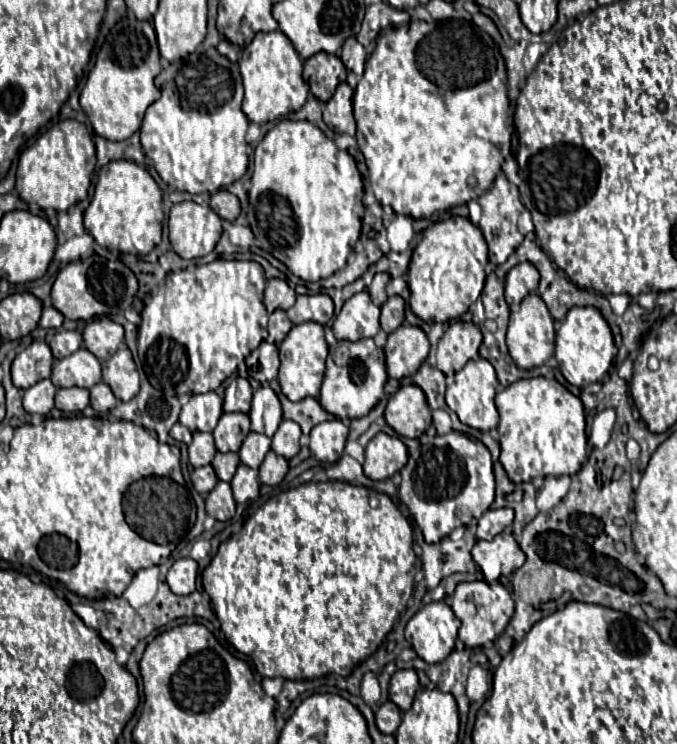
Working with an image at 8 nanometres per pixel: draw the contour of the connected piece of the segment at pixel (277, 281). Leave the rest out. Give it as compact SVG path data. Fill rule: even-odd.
M271 278L265 288L265 308L267 312L273 312L277 308L289 310L295 304L295 290L281 278Z

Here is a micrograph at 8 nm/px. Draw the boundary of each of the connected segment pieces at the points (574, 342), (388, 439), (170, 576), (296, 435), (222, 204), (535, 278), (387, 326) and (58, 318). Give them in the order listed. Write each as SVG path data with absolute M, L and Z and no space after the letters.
M593 306L571 308L565 320L561 322L561 328L556 331L554 355L561 374L569 384L583 388L587 384L601 380L617 356L617 346L613 342L611 328L603 318L603 314Z
M379 432L369 440L365 448L363 472L371 480L387 480L393 474L397 474L401 466L405 466L405 462L407 462L405 444L395 436Z
M181 558L177 560L169 572L167 572L167 584L173 590L173 594L191 594L195 592L195 580L197 580L197 562L193 558Z
M283 420L279 424L279 430L273 436L273 452L281 454L283 458L293 458L299 452L299 438L301 438L301 428L293 420Z
M219 190L217 194L213 194L209 206L211 206L213 212L217 212L223 220L229 220L229 222L233 222L239 216L239 212L241 212L239 198L233 196L227 190Z
M521 262L513 266L505 276L505 300L509 308L515 312L521 300L537 290L537 284L539 284L539 272L531 262Z
M389 296L381 306L381 328L385 332L397 330L405 320L405 302L401 296Z
M53 306L43 308L43 316L39 322L41 328L61 328L61 324L63 324L63 314L59 310L55 310Z

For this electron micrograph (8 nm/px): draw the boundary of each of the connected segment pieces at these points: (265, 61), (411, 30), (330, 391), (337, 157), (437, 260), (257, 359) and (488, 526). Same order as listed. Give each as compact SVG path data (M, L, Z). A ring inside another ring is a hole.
M281 30L273 32L257 32L253 42L245 46L243 58L239 62L245 96L243 96L243 112L251 122L263 124L269 120L277 120L281 116L287 116L295 110L299 110L309 94L309 84L301 78L303 72L303 60L299 58L297 50L281 34Z
M413 20L409 24L403 24L399 28L393 28L377 38L377 46L373 54L365 62L365 74L361 76L355 96L353 96L353 108L355 108L355 120L357 120L357 144L361 154L365 156L365 164L368 169L367 180L371 188L375 190L379 202L383 206L393 208L395 214L411 216L411 218L429 218L433 212L439 210L449 210L453 206L465 204L479 194L483 194L495 180L495 176L501 172L501 164L512 154L511 135L512 131L508 125L508 114L510 103L507 100L507 70L503 64L503 58L499 54L497 44L485 34L481 28L477 28L471 22L465 20L447 20L447 22L423 22L423 20ZM477 176L479 186L475 190L469 190L467 178Z
M359 338L355 342L337 340L337 344L329 346L327 370L321 386L319 402L321 406L339 420L363 418L375 408L385 394L387 370L385 370L385 354L383 348L377 348L373 338Z
M279 120L255 148L249 200L265 248L297 278L319 281L341 270L363 218L363 182L355 160L307 120Z
M463 216L429 226L409 262L409 306L421 320L447 322L459 318L479 298L486 280L487 242L481 230Z
M261 342L259 348L255 348L247 356L247 368L249 368L249 376L259 382L271 382L273 378L277 378L277 370L279 370L277 346L269 342Z
M497 508L497 510L487 510L479 518L477 526L477 538L479 540L493 540L497 534L501 534L505 528L513 524L513 510L511 508Z

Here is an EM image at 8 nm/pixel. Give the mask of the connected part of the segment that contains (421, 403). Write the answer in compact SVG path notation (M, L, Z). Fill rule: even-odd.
M415 384L401 386L385 408L387 424L405 438L419 438L432 423L431 408L423 390Z

